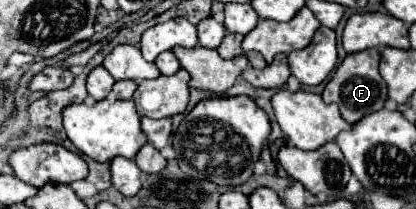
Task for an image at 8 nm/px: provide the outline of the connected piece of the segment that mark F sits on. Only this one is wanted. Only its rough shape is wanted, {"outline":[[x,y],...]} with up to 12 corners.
{"outline":[[377,48],[349,54],[327,82],[349,124],[381,110]]}

